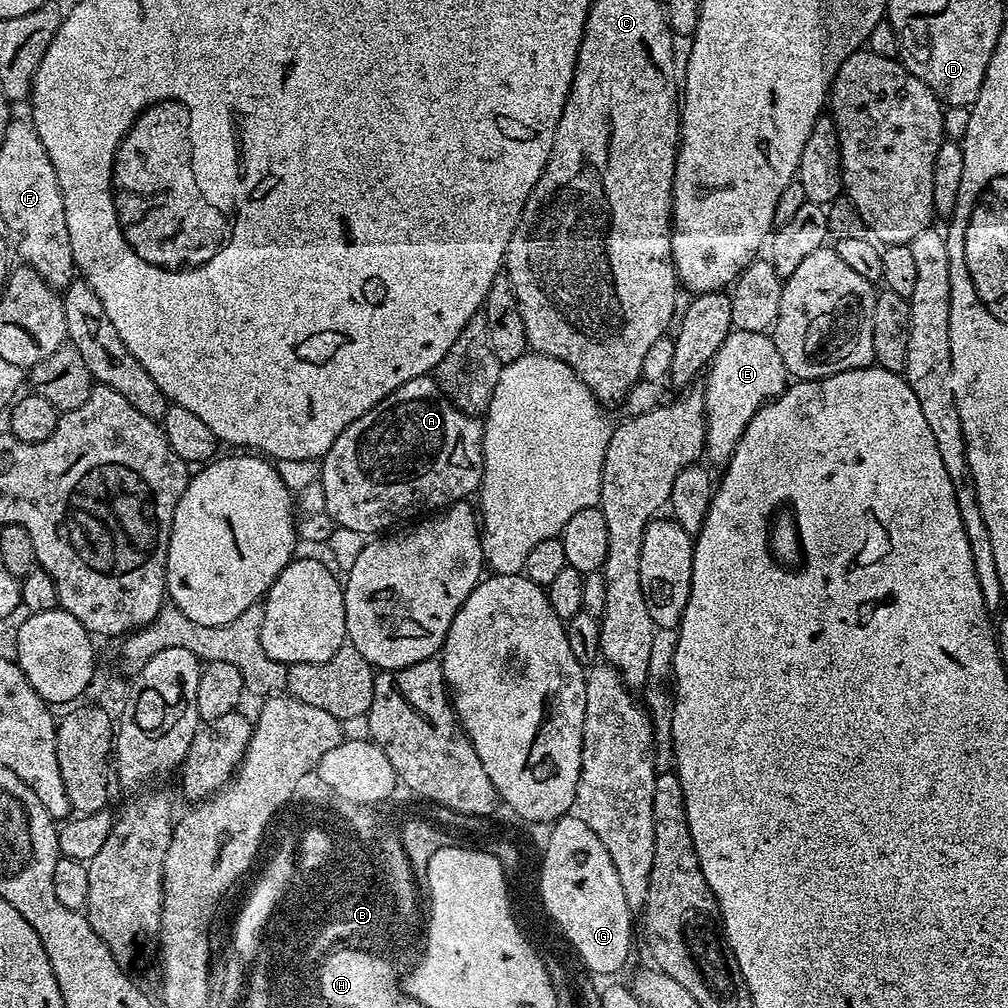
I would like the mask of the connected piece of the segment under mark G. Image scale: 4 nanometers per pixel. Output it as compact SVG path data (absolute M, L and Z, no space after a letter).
M575 814L561 816L551 825L552 833L548 836L548 845L544 848L544 858L539 865L542 876L542 899L548 900L551 916L564 924L564 932L572 936L574 946L580 948L584 960L588 960L588 971L597 977L608 976L616 972L628 960L628 951L632 948L632 920L634 913L626 906L626 898L622 891L622 882L618 878L618 870L614 870L614 862L610 858L610 850L602 846L598 834L582 822Z

